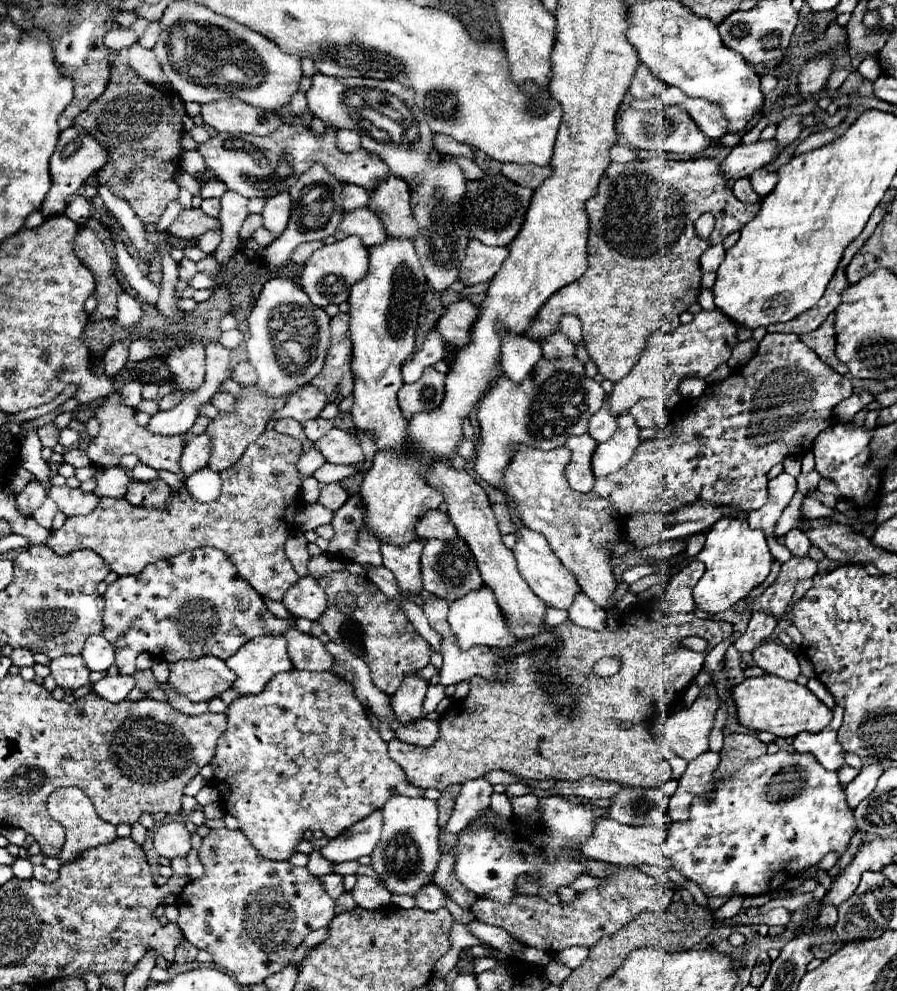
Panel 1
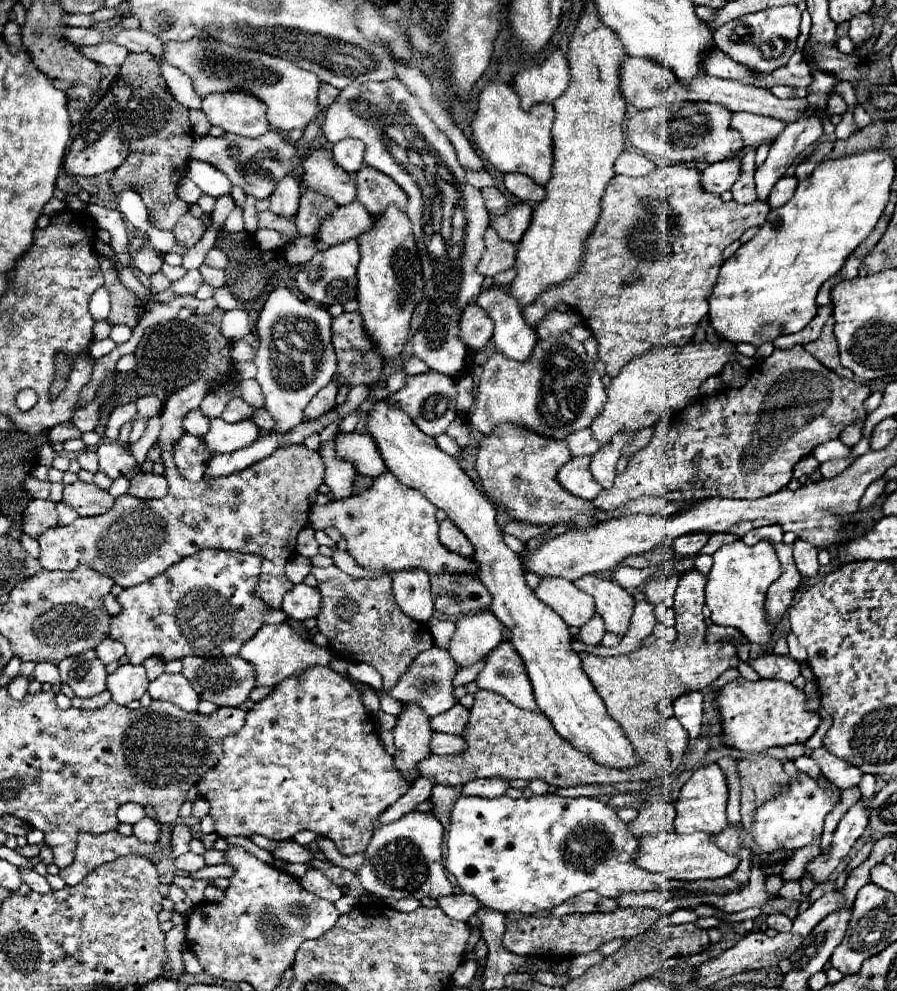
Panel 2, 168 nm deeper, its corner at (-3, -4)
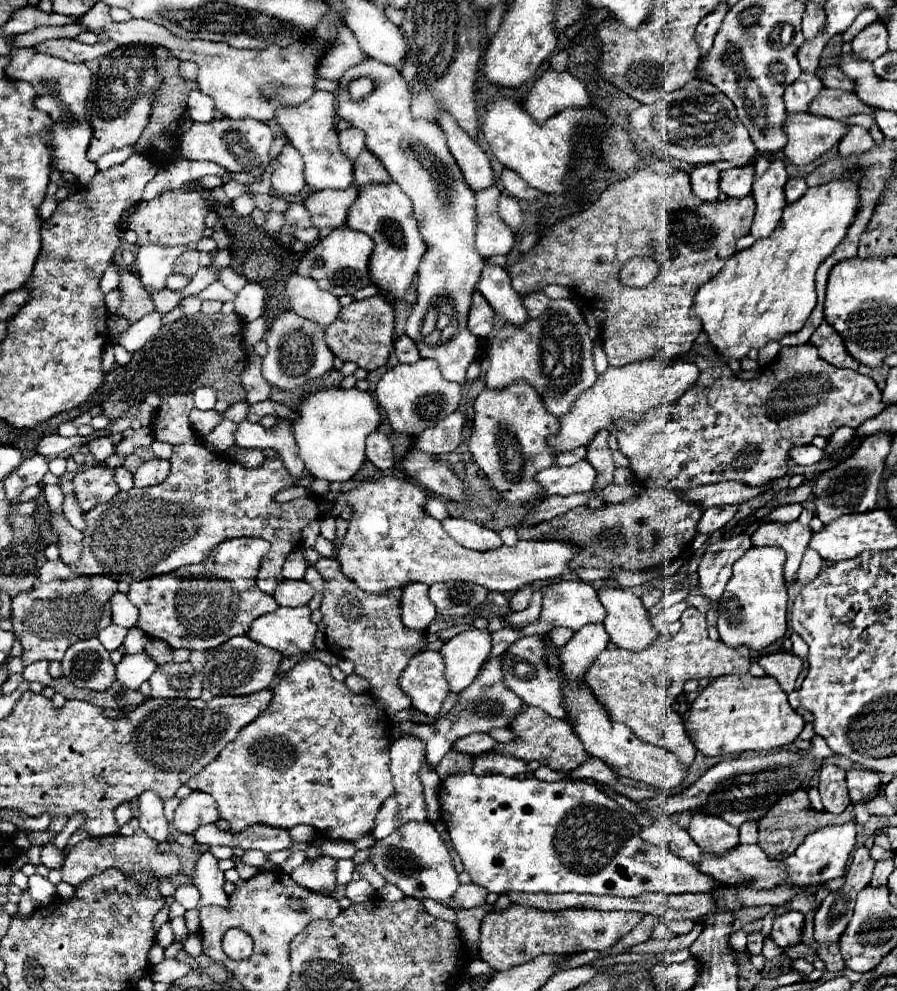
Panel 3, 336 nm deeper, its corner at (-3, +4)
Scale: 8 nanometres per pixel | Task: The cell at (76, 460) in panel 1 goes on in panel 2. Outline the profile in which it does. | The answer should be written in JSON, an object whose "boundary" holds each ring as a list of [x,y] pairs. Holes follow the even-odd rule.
{"boundary":[[[84,449],[78,455],[78,461],[80,461],[82,469],[86,469],[90,473],[98,473],[98,459],[96,459],[96,451],[94,449]]]}

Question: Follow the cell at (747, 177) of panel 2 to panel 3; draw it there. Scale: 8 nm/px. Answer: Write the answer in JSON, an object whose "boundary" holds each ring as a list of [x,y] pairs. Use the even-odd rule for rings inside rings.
{"boundary":[[[754,165],[726,169],[722,173],[722,191],[728,197],[744,197],[744,195],[750,195],[754,177],[756,177]]]}

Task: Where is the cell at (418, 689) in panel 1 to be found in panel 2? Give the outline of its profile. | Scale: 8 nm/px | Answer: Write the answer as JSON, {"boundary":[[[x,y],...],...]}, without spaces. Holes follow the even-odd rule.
{"boundary":[[[404,705],[404,711],[394,727],[394,767],[410,785],[416,777],[420,777],[416,765],[432,753],[428,747],[430,739],[432,729],[428,715],[418,705]]]}

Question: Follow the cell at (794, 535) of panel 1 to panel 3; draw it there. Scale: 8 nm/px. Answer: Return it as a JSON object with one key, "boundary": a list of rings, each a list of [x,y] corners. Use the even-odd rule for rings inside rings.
{"boundary":[[[806,549],[804,559],[800,563],[800,569],[796,573],[796,579],[802,581],[802,583],[808,583],[808,581],[816,579],[816,575],[820,573],[820,567],[822,567],[822,557],[816,551]]]}

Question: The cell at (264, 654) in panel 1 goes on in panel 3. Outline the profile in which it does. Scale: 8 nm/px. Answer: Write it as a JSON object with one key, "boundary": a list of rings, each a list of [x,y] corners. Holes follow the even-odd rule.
{"boundary":[[[306,605],[296,609],[278,607],[274,613],[258,617],[248,637],[264,647],[280,651],[284,659],[316,651],[316,625],[310,621],[310,609]]]}

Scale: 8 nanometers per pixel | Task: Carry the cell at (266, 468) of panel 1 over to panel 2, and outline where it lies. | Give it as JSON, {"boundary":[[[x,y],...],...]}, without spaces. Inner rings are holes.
{"boundary":[[[204,379],[194,381],[180,391],[172,393],[162,409],[162,431],[158,437],[158,445],[164,455],[164,467],[168,475],[168,495],[164,499],[136,499],[132,495],[122,495],[116,499],[114,507],[96,517],[76,517],[66,527],[54,527],[48,529],[44,535],[40,535],[40,565],[48,571],[74,571],[78,565],[94,567],[94,571],[100,571],[102,575],[108,575],[116,585],[120,587],[132,587],[138,583],[144,583],[160,573],[164,573],[168,567],[178,563],[180,559],[194,555],[196,551],[214,547],[214,549],[238,549],[242,553],[256,553],[262,557],[262,575],[260,583],[256,587],[256,595],[272,609],[280,609],[282,597],[294,587],[288,577],[284,575],[286,561],[296,555],[296,538],[304,527],[308,525],[310,503],[308,495],[318,491],[324,477],[324,463],[316,451],[306,449],[304,445],[288,445],[276,449],[270,457],[264,461],[258,461],[250,465],[248,469],[242,469],[238,473],[216,477],[212,481],[198,481],[192,483],[176,471],[176,463],[172,459],[172,447],[180,435],[184,435],[182,419],[186,413],[200,407],[204,395],[208,391],[208,385]]]}

